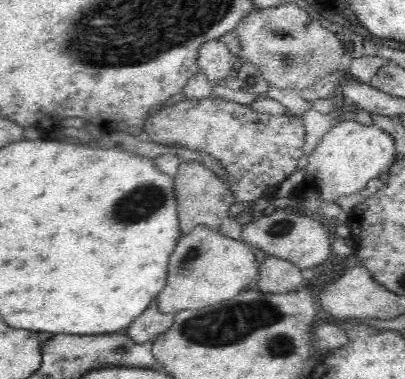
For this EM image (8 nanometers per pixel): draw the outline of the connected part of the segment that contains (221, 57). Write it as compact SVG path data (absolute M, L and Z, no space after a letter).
M220 39L208 40L200 47L198 54L198 68L204 71L208 78L215 82L222 82L229 76L234 64L239 64L239 57L232 53L228 43Z

